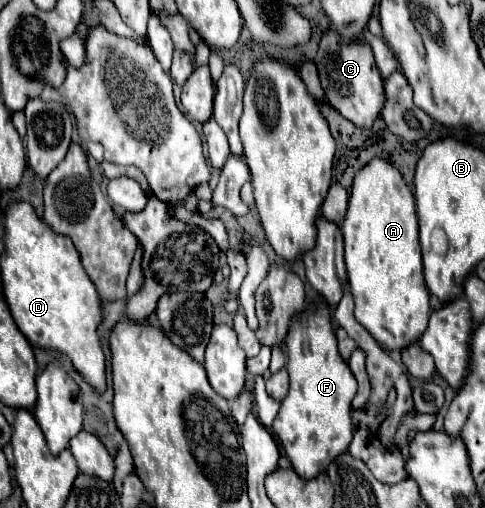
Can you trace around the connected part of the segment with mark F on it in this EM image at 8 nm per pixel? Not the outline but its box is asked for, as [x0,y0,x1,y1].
[273,304,357,480]

